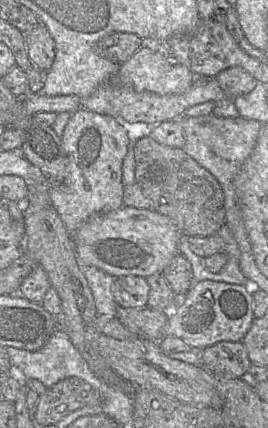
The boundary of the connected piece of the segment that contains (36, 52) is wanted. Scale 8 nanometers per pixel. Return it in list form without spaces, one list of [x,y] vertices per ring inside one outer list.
[[[39,23],[25,34],[25,43],[31,62],[43,73],[47,72],[55,58],[55,43],[48,29]]]

